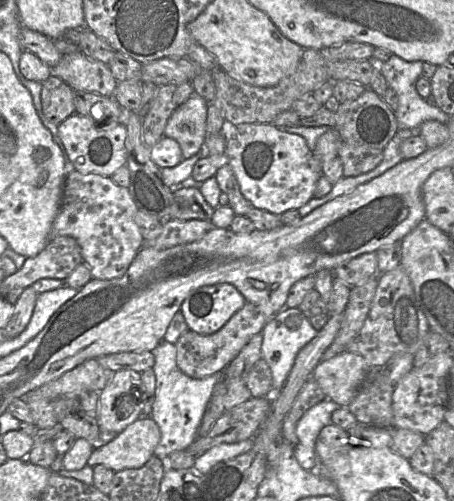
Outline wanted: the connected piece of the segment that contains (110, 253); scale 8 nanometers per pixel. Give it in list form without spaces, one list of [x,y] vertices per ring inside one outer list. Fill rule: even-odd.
[[[73,170],[65,178],[60,207],[52,222],[51,237],[67,235],[75,238],[92,278],[119,278],[127,272],[143,245],[143,236],[135,223],[137,211],[127,187],[117,185],[111,177]]]

